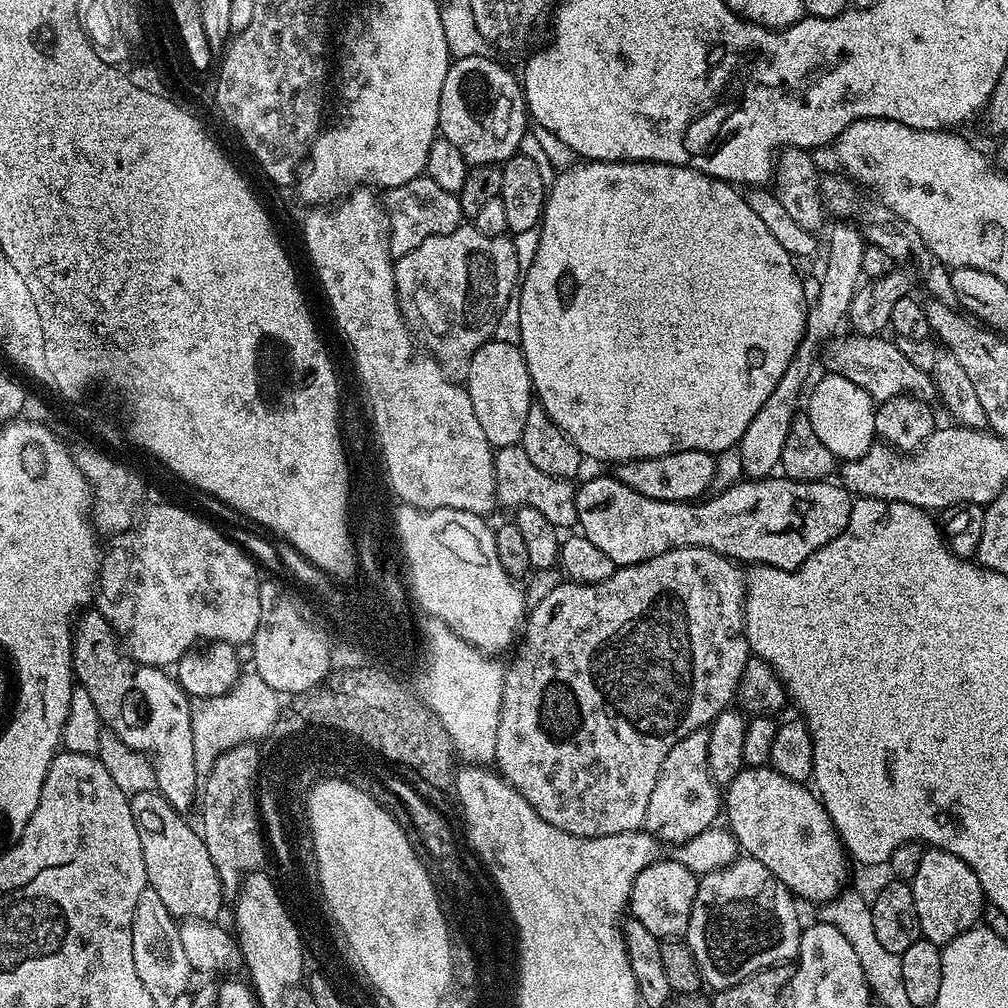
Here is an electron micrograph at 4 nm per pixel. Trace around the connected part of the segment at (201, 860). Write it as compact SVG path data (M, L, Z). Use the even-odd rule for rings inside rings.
M140 790L131 797L138 842L142 842L142 862L146 862L148 887L162 898L162 906L180 922L212 922L224 904L226 889L211 862L204 837L183 820L159 791Z

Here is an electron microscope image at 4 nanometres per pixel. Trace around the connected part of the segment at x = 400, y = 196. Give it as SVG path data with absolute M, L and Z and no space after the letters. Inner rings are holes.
M427 174L415 176L410 182L397 188L389 188L383 196L382 212L386 217L386 243L393 257L410 254L410 250L422 246L426 238L450 234L455 228L461 227L459 195L442 190L442 186L438 186L438 182L434 182Z

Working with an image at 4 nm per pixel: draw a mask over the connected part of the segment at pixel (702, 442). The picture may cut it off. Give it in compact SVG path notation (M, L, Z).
M651 160L576 162L551 181L544 202L544 218L538 225L538 250L518 288L521 314L518 347L528 364L529 378L539 404L589 461L645 460L682 450L721 454L727 448L735 449L750 420L795 358L796 350L806 336L802 276L792 265L794 257L766 230L765 223L754 214L747 199L735 191L738 192L731 183L714 180L696 168L657 164Z

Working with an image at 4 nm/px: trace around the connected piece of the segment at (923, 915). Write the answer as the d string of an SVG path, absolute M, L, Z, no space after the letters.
M933 847L925 849L922 864L911 885L921 935L932 944L948 944L954 937L967 932L983 915L986 897L977 875L948 851Z

